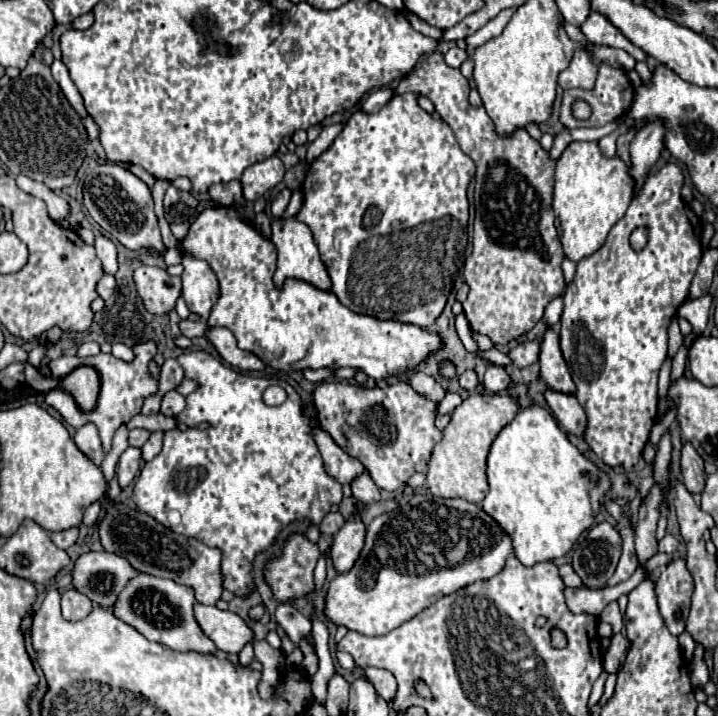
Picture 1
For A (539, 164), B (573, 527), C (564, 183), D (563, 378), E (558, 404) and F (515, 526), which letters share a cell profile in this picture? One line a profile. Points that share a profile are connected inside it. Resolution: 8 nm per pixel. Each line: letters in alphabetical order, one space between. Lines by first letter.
A
B F
C
D
E

